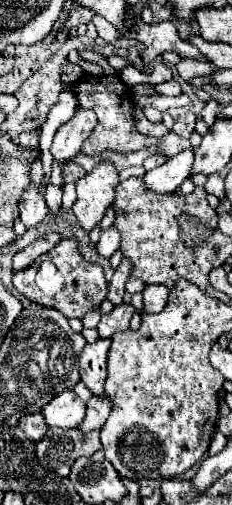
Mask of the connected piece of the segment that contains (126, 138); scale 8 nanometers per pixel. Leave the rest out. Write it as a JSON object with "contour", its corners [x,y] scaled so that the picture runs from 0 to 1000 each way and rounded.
{"contour":[[[349,150],[315,170],[336,212],[401,218],[418,226],[409,265],[358,283],[349,299],[375,309],[431,309],[453,297],[487,301],[582,301],[642,289],[685,289],[694,273],[651,273],[582,257],[582,186],[513,150]]]}

